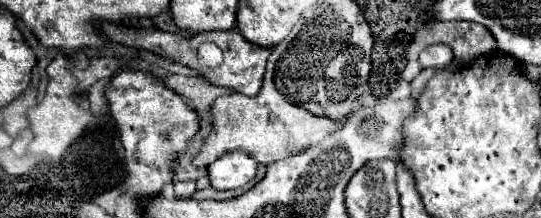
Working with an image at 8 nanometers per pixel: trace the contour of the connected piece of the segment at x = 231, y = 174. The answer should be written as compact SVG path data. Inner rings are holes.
M233 150L211 162L207 166L207 172L209 182L215 190L231 190L247 184L255 176L257 162L245 152Z

